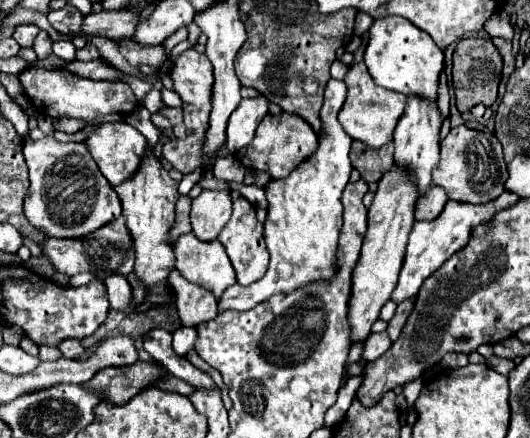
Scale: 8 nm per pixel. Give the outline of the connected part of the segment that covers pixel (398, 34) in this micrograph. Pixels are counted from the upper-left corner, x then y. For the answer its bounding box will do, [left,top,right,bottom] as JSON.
[364,16,444,100]

